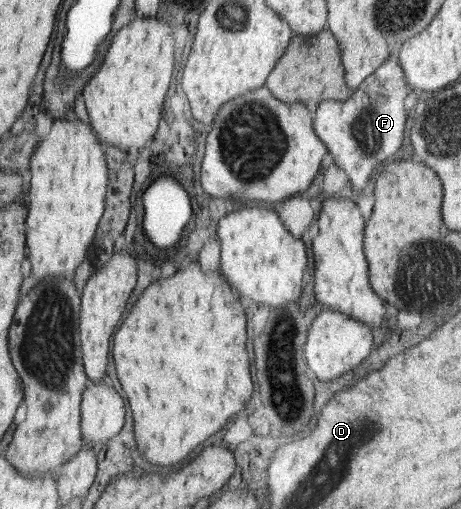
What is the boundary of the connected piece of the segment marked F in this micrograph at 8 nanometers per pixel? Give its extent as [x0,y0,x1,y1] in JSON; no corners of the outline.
[314,53,408,191]

